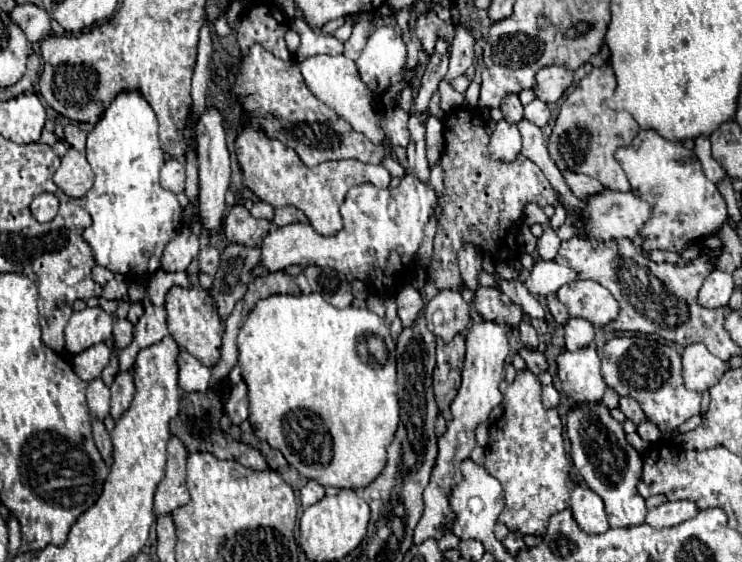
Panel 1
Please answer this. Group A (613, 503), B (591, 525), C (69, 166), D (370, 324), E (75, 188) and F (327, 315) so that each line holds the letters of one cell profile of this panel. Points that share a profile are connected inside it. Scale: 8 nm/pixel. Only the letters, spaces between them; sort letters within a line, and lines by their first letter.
A
B
C E
D F

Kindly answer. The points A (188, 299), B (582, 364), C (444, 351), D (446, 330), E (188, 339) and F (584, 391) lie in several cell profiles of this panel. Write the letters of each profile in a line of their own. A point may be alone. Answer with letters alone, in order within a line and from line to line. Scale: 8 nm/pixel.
A E
B F
C
D

